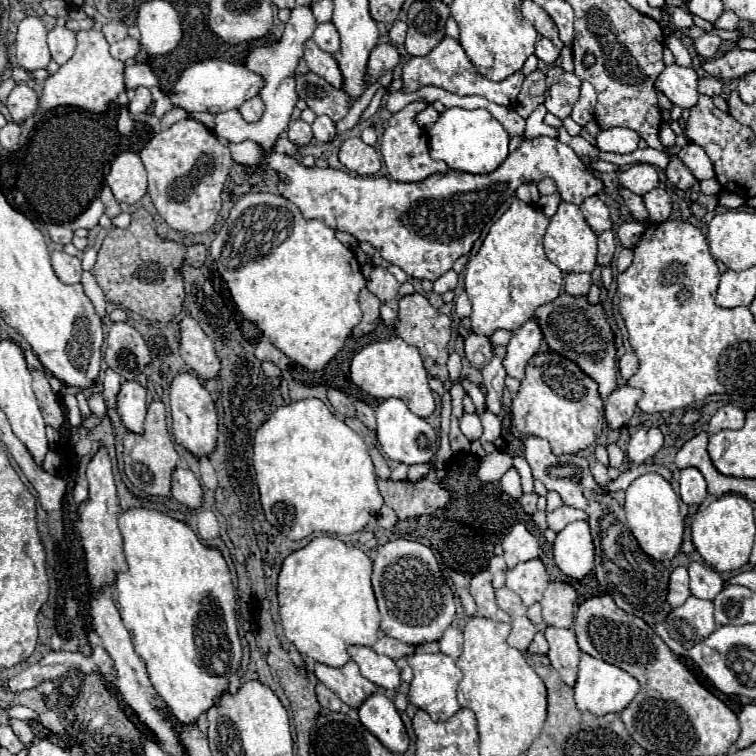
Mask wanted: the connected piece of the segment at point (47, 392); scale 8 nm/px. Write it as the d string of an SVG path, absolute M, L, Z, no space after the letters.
M32 370L32 376L34 376L34 394L40 402L44 422L52 428L60 428L64 424L64 410L60 406L60 398L52 392L52 388L42 372Z

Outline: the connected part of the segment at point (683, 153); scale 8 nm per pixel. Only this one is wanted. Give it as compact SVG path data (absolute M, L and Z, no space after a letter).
M686 144L678 154L676 154L684 164L686 168L698 178L698 180L708 180L708 178L714 178L714 166L710 162L710 158L706 156L706 152L696 146L696 144Z

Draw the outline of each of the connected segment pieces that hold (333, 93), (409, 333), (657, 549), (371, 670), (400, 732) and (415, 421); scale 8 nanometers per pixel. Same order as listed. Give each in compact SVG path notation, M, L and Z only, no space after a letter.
M314 72L296 74L296 92L302 100L306 100L308 108L314 114L326 114L334 122L342 120L348 114L350 98L346 92L330 86Z
M412 294L412 296L404 296L398 302L398 322L396 322L396 334L416 346L422 354L424 366L428 370L430 376L440 378L442 382L448 380L448 370L446 370L446 360L448 360L448 342L450 342L450 334L452 334L452 320L442 314L440 310L432 308L432 304L422 296L422 294Z
M656 472L638 476L626 490L624 512L626 512L628 528L632 530L640 548L648 556L652 556L654 560L672 560L678 554L684 534L684 520L680 516L678 496L666 478L662 478Z
M350 646L348 652L352 660L360 666L362 676L366 676L376 686L386 690L396 690L400 686L400 674L392 658L380 656L368 646Z
M372 694L358 708L360 722L390 750L404 754L408 750L408 734L402 724L402 718L392 700L384 694Z
M400 398L384 400L376 410L376 420L378 420L380 448L390 460L396 460L396 462L402 462L408 466L434 460L434 456L438 452L438 438L436 438L434 428L424 418L412 414Z

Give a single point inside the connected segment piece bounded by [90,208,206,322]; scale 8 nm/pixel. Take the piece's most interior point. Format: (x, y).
(138, 270)

